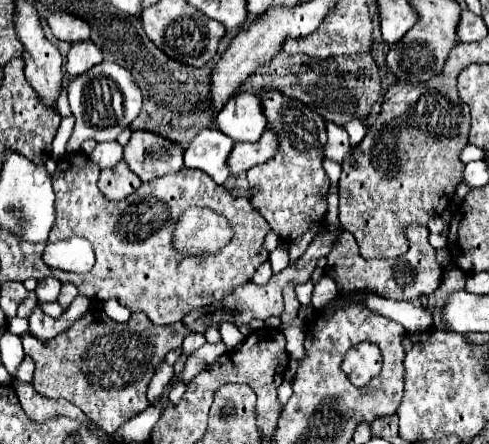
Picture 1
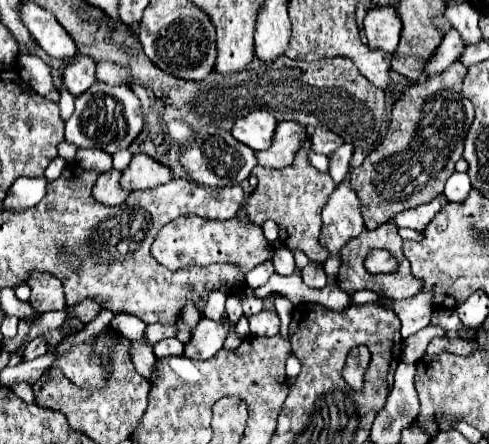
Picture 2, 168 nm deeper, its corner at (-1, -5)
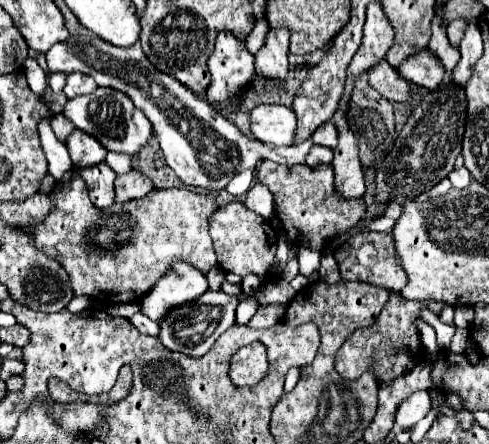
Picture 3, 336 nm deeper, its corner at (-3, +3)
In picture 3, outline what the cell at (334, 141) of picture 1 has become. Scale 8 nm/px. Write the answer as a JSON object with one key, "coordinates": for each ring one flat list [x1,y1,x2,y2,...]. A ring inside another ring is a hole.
{"coordinates":[[334,122,322,124,322,128,318,128,318,130,312,134,312,142,334,150,336,144,338,144,338,130,334,128]]}

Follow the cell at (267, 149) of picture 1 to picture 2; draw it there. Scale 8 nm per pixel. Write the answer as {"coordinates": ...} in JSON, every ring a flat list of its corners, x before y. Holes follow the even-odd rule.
{"coordinates":[[278,122,276,134,272,138,272,146,264,152,256,152,258,164,264,168,284,168,290,166,298,148,300,134,306,136,306,128,298,122]]}

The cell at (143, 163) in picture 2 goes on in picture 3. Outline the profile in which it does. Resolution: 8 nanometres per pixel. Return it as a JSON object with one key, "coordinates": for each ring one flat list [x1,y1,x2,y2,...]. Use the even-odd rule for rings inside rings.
{"coordinates":[[130,170,128,174,122,174,116,178,116,202,128,202,138,200,150,192,150,180,144,176,138,176,138,172]]}

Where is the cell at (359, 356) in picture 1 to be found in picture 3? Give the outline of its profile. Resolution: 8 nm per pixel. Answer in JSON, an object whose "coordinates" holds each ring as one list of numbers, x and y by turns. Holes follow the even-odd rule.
{"coordinates":[[398,292,390,294,390,298,386,302,386,308,378,316,378,320,372,326,368,326,368,328,358,328,340,346,340,350,338,350,338,354,334,358,336,372,342,378,346,378,346,380,356,380,364,372,374,372,378,384,390,384,392,380,402,376,402,370,408,372,408,370,412,370,420,362,420,360,414,358,414,356,422,354,422,350,424,350,422,340,420,340,420,330,414,324,420,318,420,312,424,308,430,308,436,316,440,316,444,306,446,304,434,302,434,300,428,300,428,302,404,300]]}

